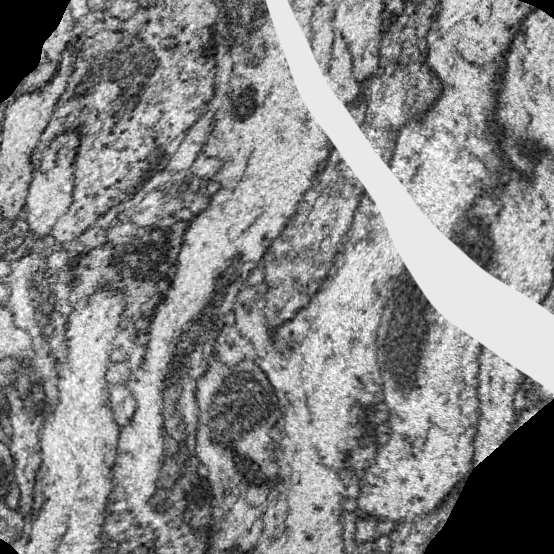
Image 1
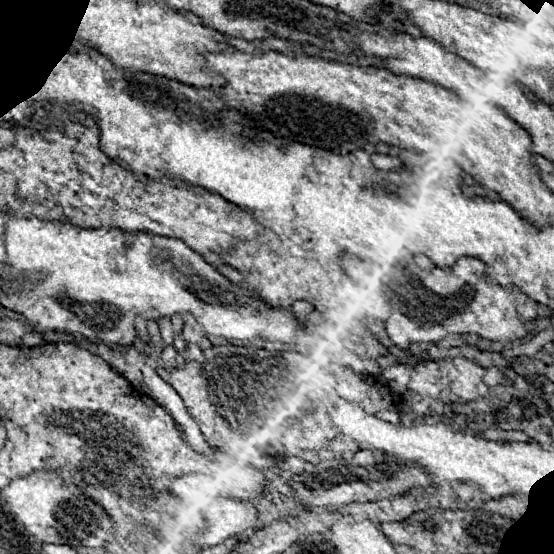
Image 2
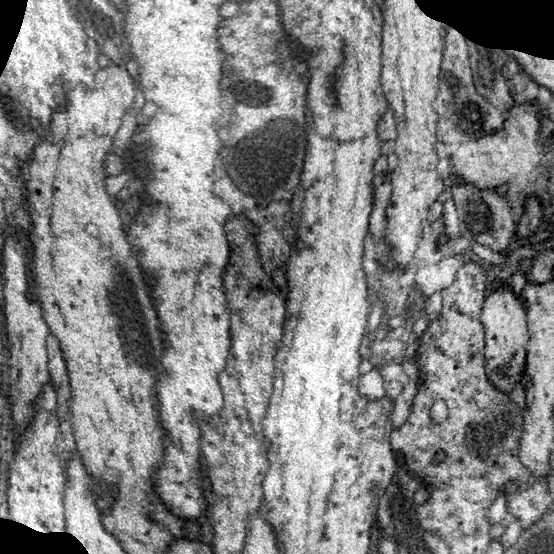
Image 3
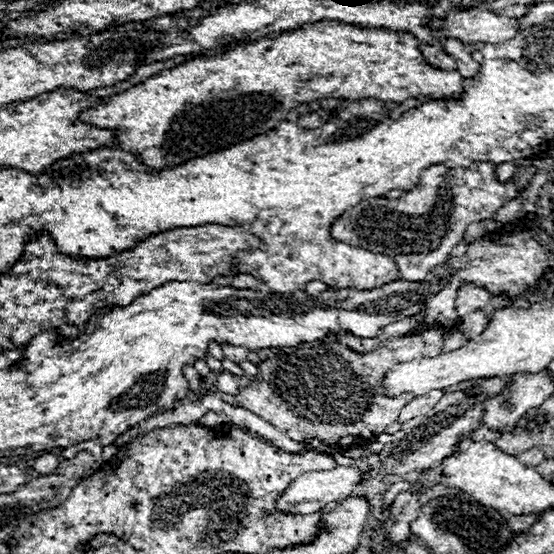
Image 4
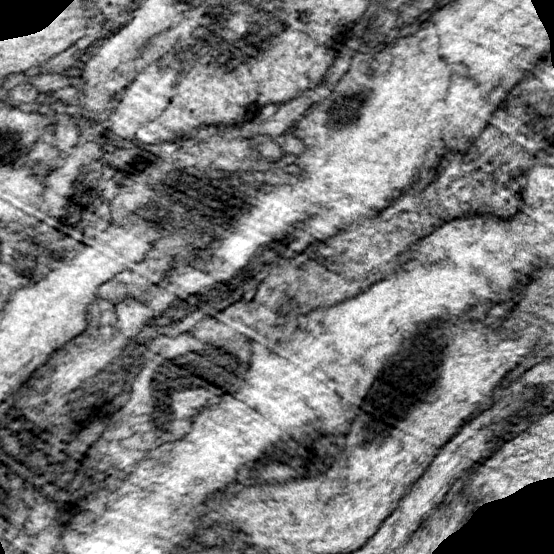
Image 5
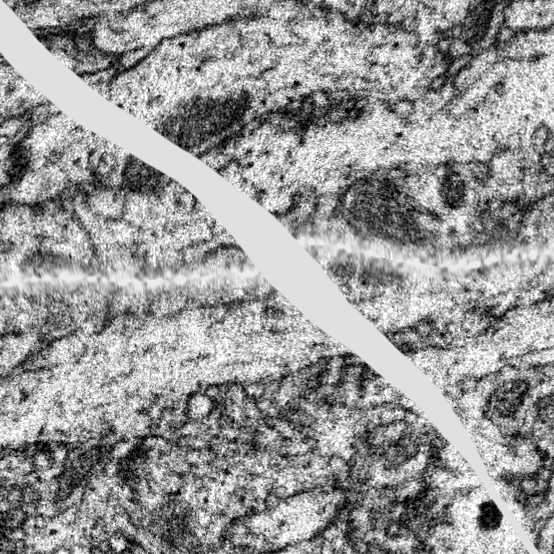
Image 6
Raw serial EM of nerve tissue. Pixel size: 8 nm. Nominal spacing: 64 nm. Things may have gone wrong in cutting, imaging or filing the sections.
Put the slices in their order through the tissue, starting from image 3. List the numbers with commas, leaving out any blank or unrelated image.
3, 6, 1, 5, 4, 2

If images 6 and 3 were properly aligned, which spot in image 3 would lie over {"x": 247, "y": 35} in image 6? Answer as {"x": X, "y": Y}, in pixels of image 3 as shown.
{"x": 42, "y": 230}

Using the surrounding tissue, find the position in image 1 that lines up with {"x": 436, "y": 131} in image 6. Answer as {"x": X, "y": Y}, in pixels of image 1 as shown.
{"x": 308, "y": 487}

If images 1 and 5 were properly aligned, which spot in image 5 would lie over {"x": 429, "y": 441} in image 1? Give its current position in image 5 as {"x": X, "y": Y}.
{"x": 350, "y": 502}

